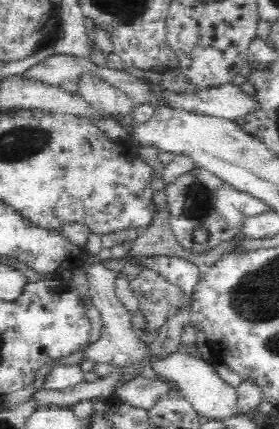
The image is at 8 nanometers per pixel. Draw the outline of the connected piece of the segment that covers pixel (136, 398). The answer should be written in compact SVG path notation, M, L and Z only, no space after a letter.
M142 374L140 377L119 385L113 394L124 404L133 408L149 410L156 398L167 391L169 388L164 382L153 378L150 374Z

